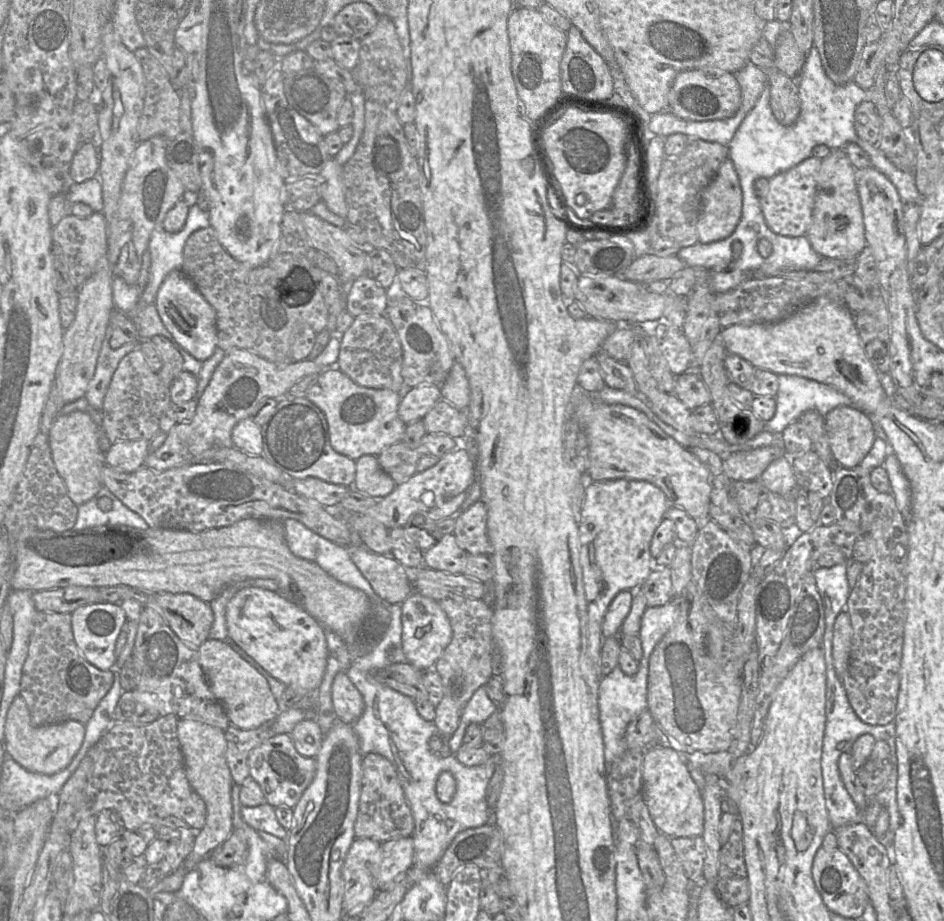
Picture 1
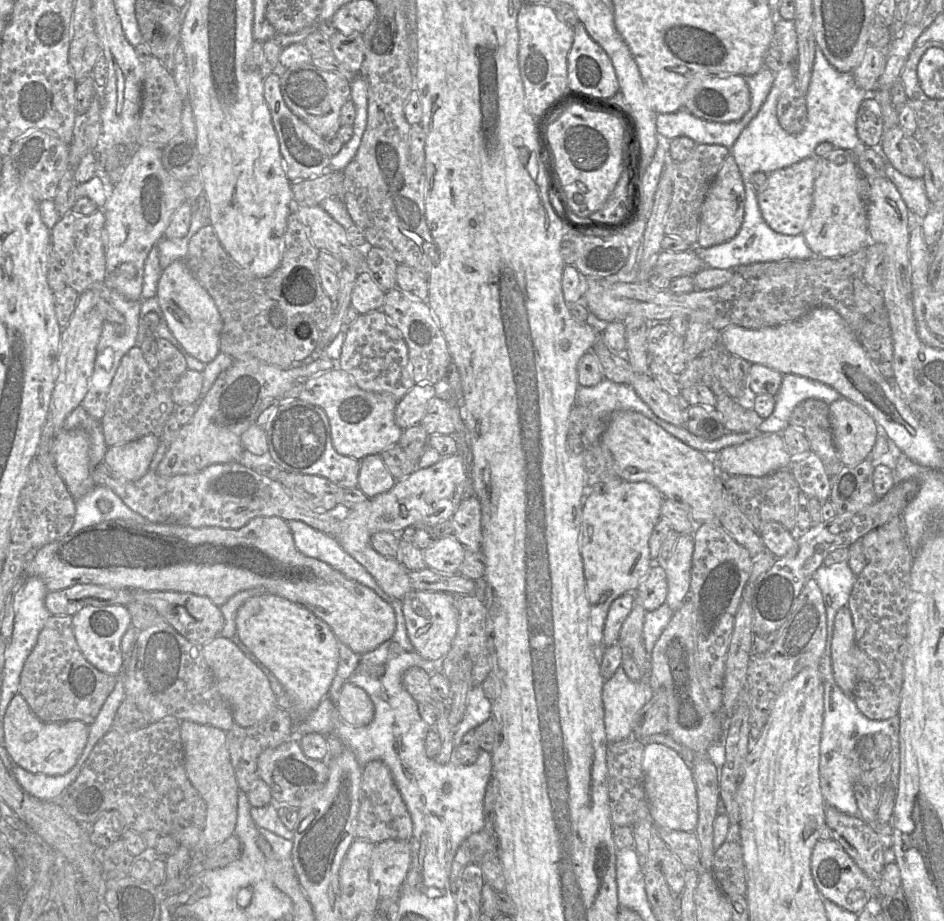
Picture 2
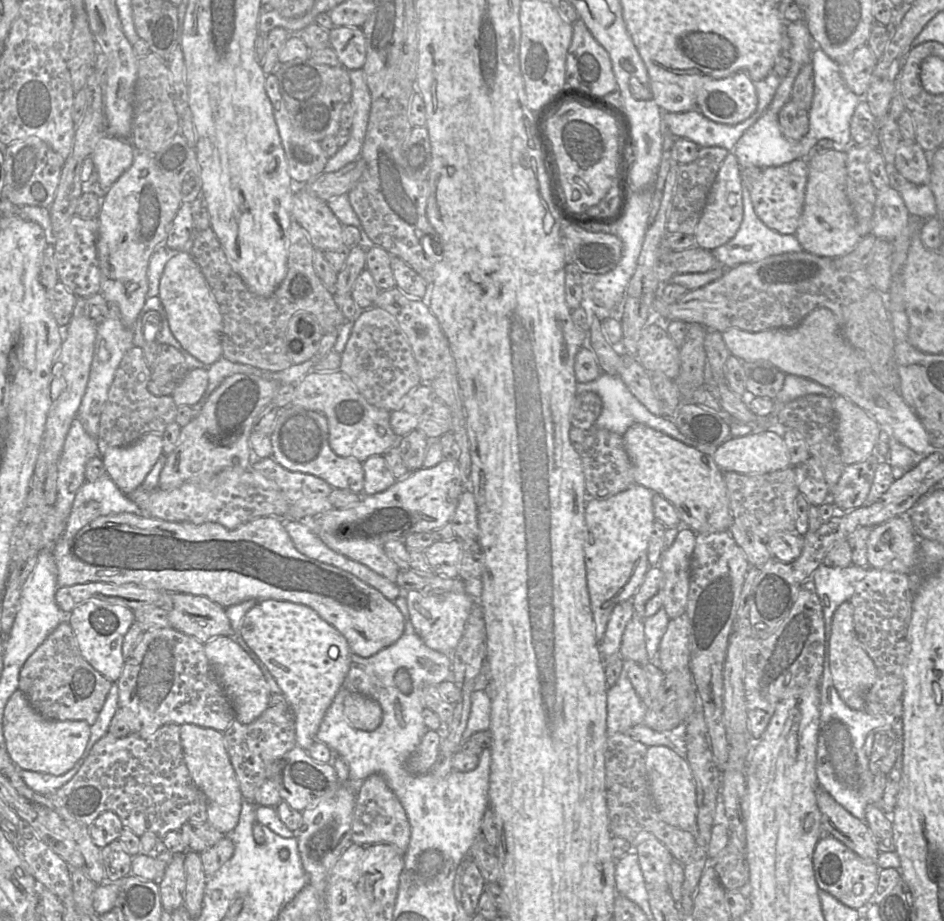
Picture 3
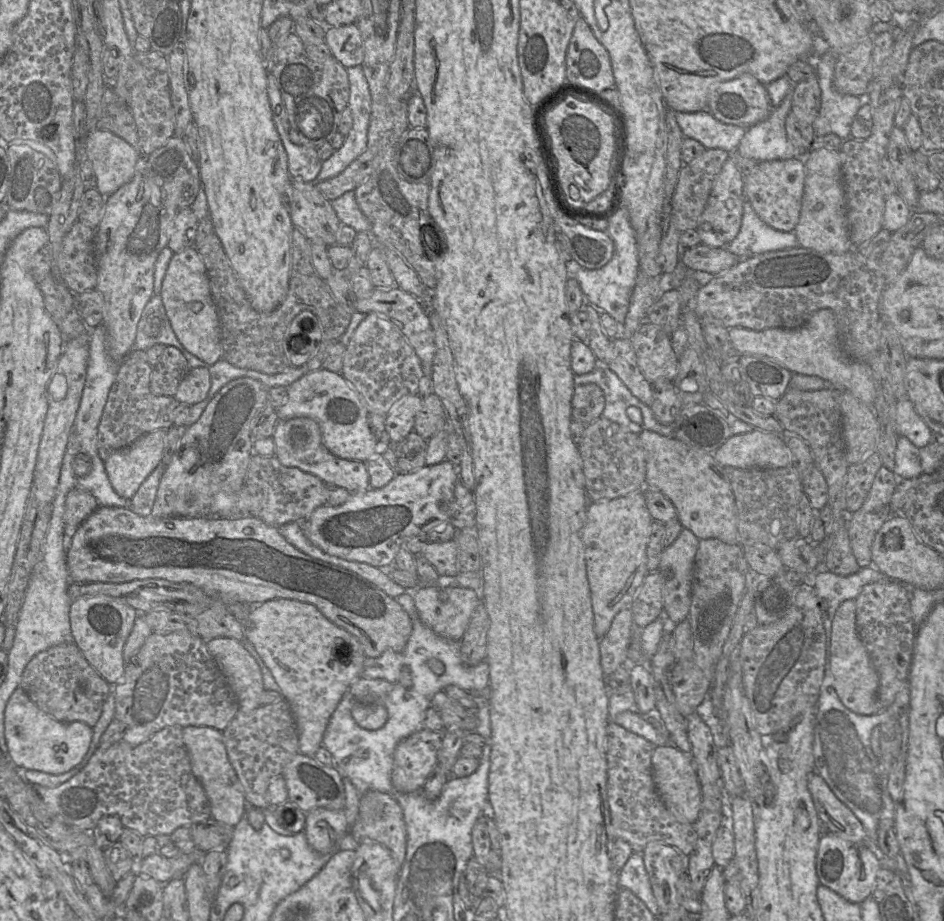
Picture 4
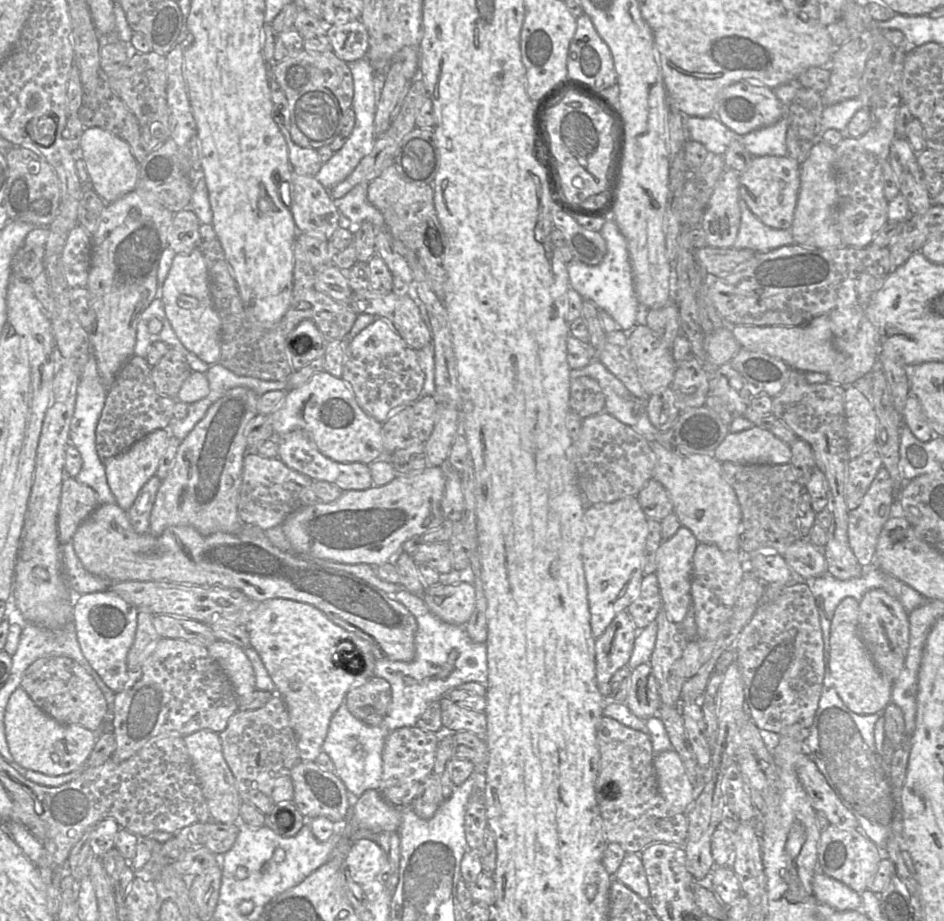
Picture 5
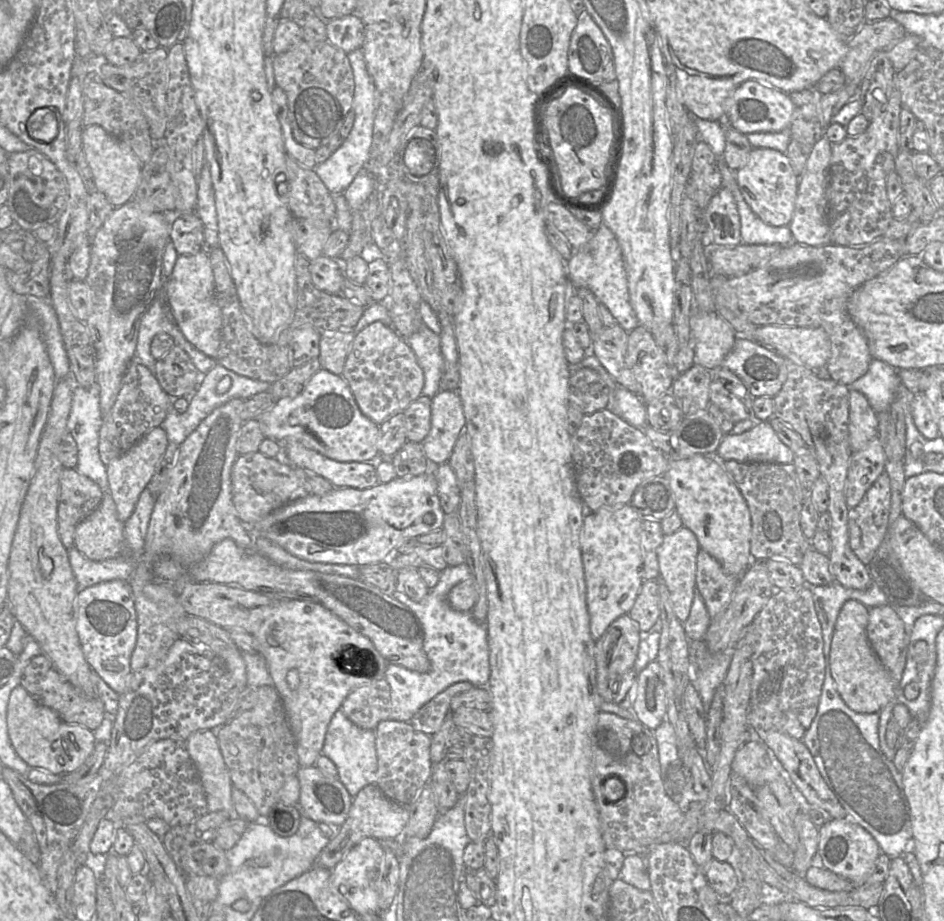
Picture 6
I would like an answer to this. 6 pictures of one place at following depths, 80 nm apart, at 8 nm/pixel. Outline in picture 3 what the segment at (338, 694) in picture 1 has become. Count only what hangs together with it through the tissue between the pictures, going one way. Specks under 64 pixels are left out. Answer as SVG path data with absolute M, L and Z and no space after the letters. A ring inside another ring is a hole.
M357 691L345 696L344 714L354 728L364 731L378 728L383 718L379 702Z

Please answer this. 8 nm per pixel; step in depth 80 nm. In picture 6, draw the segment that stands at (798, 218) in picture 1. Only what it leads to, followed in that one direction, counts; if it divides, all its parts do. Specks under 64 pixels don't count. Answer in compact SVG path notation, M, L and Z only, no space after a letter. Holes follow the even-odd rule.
M752 148L746 164L735 171L740 192L753 213L775 227L790 225L798 193L799 176L785 153L769 148Z

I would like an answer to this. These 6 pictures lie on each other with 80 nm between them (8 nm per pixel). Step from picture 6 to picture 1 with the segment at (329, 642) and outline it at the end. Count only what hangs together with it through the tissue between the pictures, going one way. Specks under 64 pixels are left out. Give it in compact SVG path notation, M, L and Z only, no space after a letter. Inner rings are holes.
M259 587L243 588L228 602L225 617L229 637L273 678L309 693L318 689L329 656L325 628L297 601Z

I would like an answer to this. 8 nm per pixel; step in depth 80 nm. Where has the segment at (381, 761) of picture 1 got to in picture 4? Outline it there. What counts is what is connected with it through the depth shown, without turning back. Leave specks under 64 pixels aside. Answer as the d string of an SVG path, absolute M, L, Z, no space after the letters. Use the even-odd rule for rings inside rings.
M369 790L362 794L358 816L350 827L350 844L363 841L378 842L390 851L401 869L406 855L406 840L407 832L403 812L395 797L377 790Z

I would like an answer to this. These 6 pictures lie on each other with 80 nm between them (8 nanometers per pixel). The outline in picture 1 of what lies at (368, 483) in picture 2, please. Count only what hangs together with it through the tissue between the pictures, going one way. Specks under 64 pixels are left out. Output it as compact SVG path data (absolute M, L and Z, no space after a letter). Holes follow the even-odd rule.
M363 455L355 460L356 475L353 487L373 498L384 498L396 487L393 479L381 468L377 456Z

